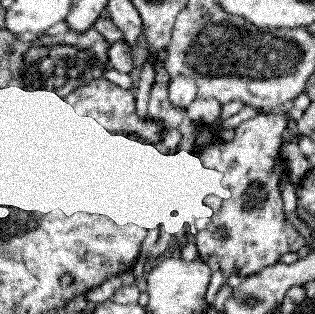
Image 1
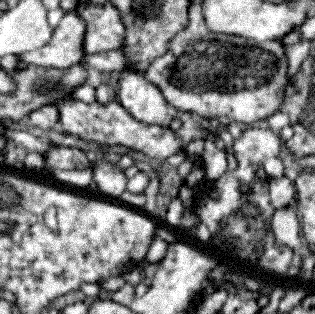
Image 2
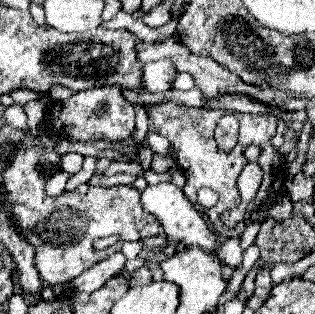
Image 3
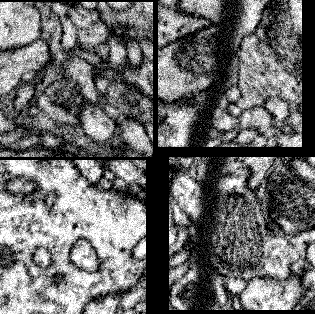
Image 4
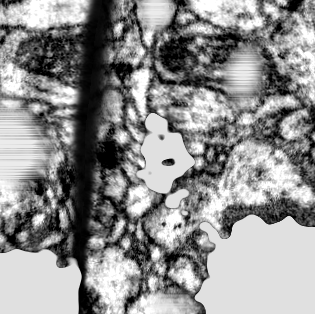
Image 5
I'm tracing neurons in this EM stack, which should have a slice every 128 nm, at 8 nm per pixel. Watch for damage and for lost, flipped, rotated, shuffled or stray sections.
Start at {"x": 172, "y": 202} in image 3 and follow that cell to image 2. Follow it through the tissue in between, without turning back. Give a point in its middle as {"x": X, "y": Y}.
{"x": 111, "y": 180}

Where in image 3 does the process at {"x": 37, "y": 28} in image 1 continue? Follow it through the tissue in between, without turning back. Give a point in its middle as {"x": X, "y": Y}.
{"x": 76, "y": 8}

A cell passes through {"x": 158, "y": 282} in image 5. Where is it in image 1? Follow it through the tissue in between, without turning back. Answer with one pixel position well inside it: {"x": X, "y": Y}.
{"x": 129, "y": 295}

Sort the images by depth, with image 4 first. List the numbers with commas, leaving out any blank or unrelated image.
4, 2, 1, 5, 3

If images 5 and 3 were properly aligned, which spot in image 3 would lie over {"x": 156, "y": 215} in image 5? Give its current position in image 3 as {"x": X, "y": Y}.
{"x": 142, "y": 217}

